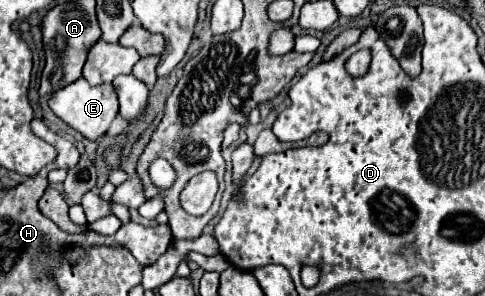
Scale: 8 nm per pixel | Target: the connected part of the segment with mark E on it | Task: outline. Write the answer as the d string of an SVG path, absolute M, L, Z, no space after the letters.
M84 78L68 84L66 88L58 90L56 94L52 94L50 98L50 108L52 112L62 118L66 124L70 124L74 130L78 130L80 134L84 134L88 140L98 140L100 136L106 134L110 122L116 118L118 114L118 98L114 92L112 84L100 84L100 86L90 86Z

